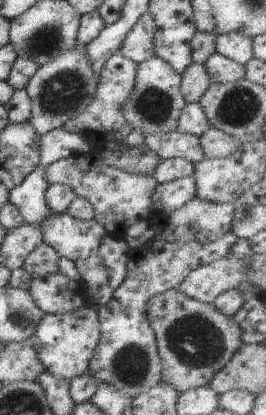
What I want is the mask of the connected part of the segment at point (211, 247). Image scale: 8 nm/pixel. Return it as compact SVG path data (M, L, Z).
M229 232L219 238L219 240L209 242L199 242L197 240L173 240L163 241L154 240L147 241L142 247L137 249L129 249L129 260L126 264L126 277L123 284L113 291L113 298L109 304L99 306L96 305L95 310L98 312L101 328L101 338L99 344L89 360L88 372L96 378L97 382L109 384L111 388L115 388L123 396L129 398L137 398L137 395L142 392L147 392L162 381L161 372L163 366L161 356L157 348L157 342L154 332L149 326L147 320L147 302L151 296L157 296L167 290L178 288L179 284L185 280L185 277L195 268L203 264L219 260L223 256L230 254L231 246L237 242L237 236L233 232Z

